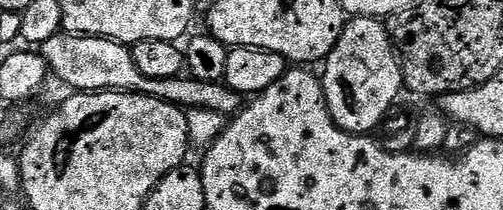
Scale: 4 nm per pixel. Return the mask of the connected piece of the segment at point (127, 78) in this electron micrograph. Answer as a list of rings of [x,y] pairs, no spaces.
[[[60,33],[51,36],[39,52],[49,66],[49,73],[54,79],[58,78],[73,92],[128,92],[131,94],[146,94],[164,102],[172,102],[174,106],[188,108],[203,108],[219,112],[226,116],[236,115],[242,109],[242,95],[236,94],[224,82],[208,82],[195,80],[188,76],[178,76],[167,80],[151,80],[139,72],[133,59],[133,51],[124,42],[116,42],[110,38],[100,38],[90,34]]]

